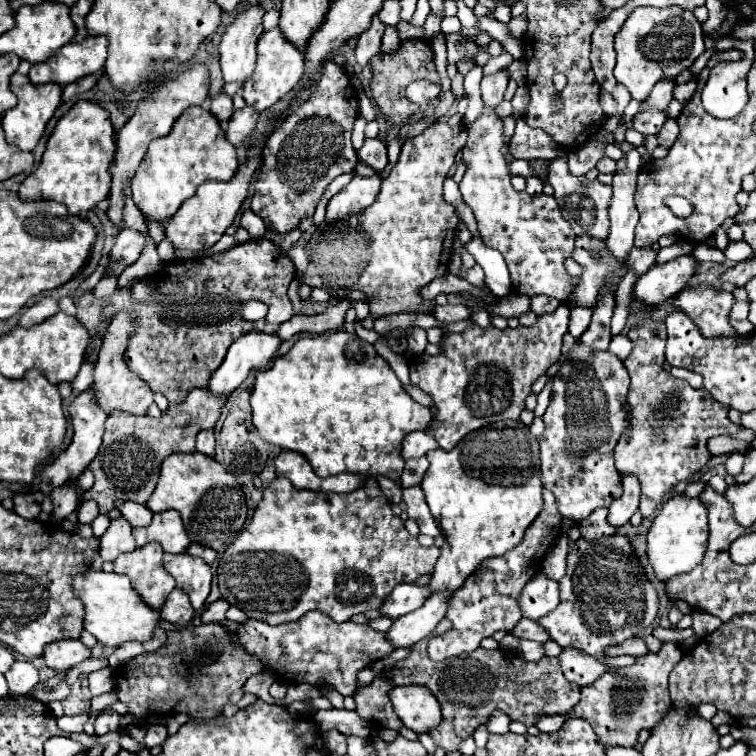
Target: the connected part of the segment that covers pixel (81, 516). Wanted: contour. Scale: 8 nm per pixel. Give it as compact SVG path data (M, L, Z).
M88 500L88 502L82 502L76 510L78 514L78 524L90 524L96 516L98 516L98 506L94 504L94 500Z

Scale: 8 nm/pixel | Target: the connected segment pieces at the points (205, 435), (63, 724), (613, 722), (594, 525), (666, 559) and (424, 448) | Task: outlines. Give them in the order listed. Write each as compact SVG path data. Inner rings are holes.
M202 430L196 436L196 452L214 456L214 430Z
M80 714L80 716L62 716L58 718L58 728L64 732L82 732L82 726L86 724L88 716Z
M674 642L662 644L660 652L638 658L634 666L618 668L616 672L606 672L594 684L582 688L582 698L568 714L558 716L540 716L536 726L542 732L556 732L566 718L584 718L588 720L600 742L604 746L634 746L640 730L652 730L666 714L666 706L670 706L668 696L668 674L680 662L682 650Z
M594 510L594 514L590 514L590 518L586 518L586 522L580 522L580 534L586 540L598 540L602 536L612 536L616 532L614 526L610 526L606 522L608 510Z
M674 496L654 518L646 534L646 556L660 582L668 582L678 574L690 572L704 558L708 542L708 510L698 498Z
M410 432L402 440L402 458L404 460L422 458L434 448L438 448L438 444L436 444L436 440L432 436L428 436L426 432Z

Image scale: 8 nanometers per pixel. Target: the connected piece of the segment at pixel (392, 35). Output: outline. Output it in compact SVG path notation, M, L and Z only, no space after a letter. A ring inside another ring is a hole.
M388 28L388 30L384 32L384 38L382 38L382 52L384 52L384 54L392 54L392 52L396 52L398 48L400 48L398 32L392 30L392 28Z

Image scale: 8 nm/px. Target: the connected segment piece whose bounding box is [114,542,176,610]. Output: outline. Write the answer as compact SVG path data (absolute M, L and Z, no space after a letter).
M150 542L142 548L120 554L114 560L114 572L130 576L134 590L156 610L162 608L168 594L176 588L174 578L162 564L162 554L164 550L158 546L158 542Z

